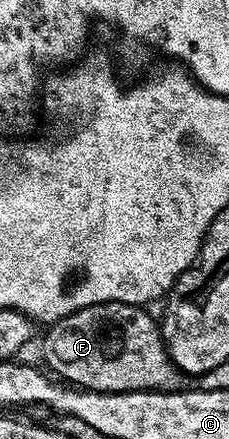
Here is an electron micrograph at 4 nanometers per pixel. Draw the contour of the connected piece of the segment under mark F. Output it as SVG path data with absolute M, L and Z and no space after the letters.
M120 302L94 303L87 308L67 311L63 320L45 329L46 337L42 340L42 356L47 364L45 367L55 377L79 388L91 388L93 392L179 391L183 387L183 373L178 371L168 354L159 321L153 320L146 311L145 307Z

